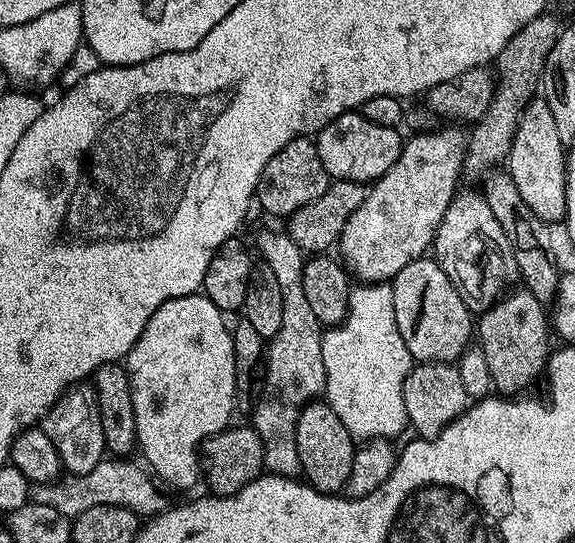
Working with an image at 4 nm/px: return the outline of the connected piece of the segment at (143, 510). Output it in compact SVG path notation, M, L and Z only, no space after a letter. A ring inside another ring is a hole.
M104 458L90 473L70 475L58 479L54 483L38 483L31 492L32 501L47 504L63 513L70 520L93 507L125 507L138 517L150 518L168 509L160 485L144 468L139 468L131 460Z

